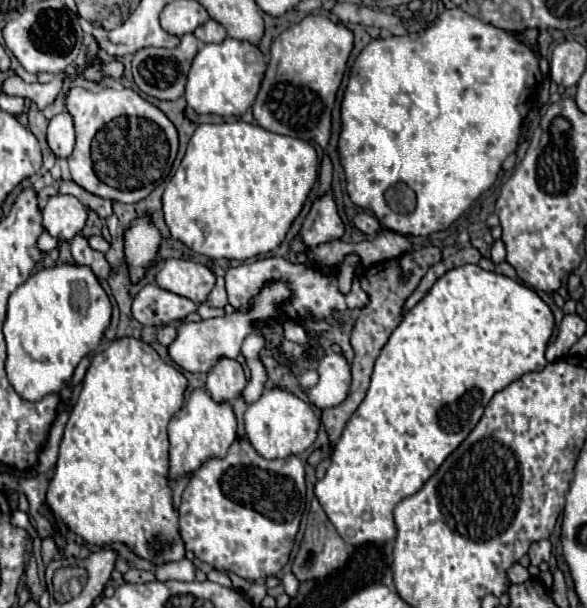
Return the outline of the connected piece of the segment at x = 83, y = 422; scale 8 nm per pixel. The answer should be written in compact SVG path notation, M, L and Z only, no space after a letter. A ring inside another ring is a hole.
M133 337L113 341L105 351L93 355L83 389L75 401L59 447L55 475L47 489L47 505L71 531L91 545L123 543L153 567L185 557L185 541L179 533L179 513L173 507L169 479L169 419L181 409L187 379L173 365L163 363L157 351Z

